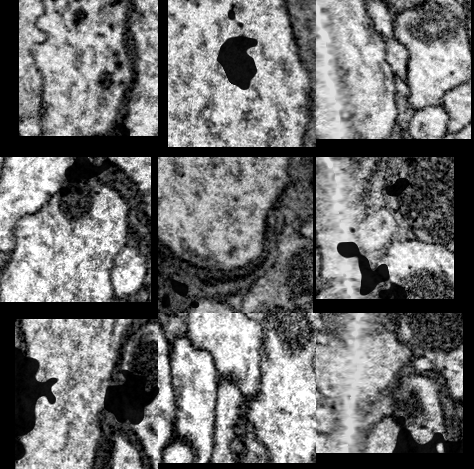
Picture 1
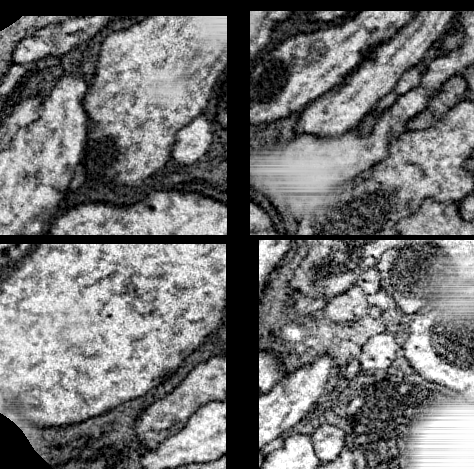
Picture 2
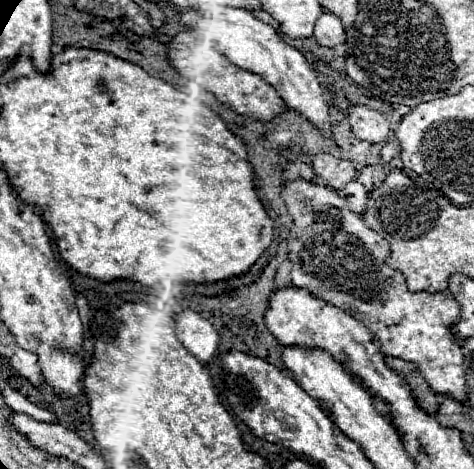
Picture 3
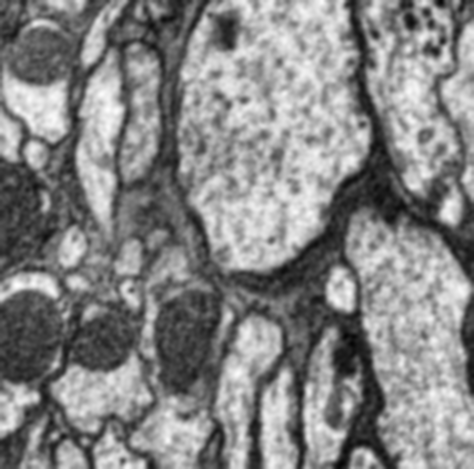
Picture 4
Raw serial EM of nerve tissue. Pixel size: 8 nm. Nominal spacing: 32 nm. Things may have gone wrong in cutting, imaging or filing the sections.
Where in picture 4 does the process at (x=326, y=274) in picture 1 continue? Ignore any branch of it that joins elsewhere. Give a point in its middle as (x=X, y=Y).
(x=130, y=261)

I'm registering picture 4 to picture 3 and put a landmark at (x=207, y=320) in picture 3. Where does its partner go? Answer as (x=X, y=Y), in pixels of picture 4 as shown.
(x=323, y=282)

